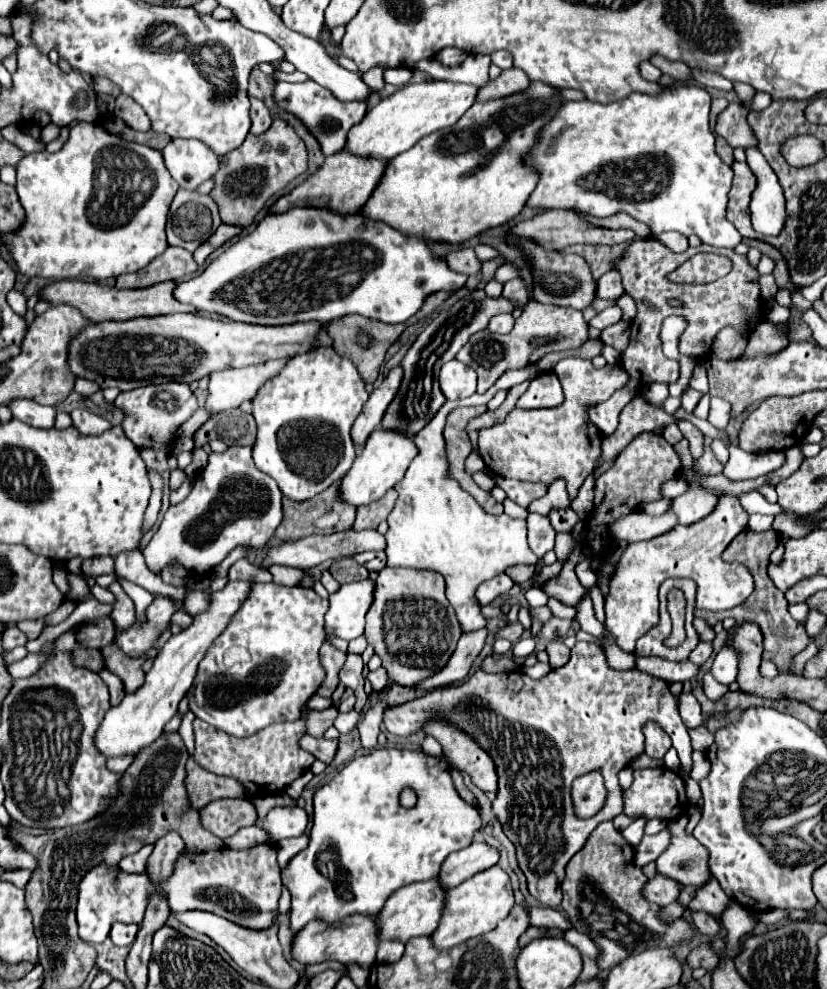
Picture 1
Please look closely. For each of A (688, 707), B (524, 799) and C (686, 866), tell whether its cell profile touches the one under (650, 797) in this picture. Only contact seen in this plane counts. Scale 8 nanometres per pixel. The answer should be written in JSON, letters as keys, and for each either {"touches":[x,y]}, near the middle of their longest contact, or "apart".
{"A":"apart","B":{"touches":[621,800]},"C":{"touches":[676,817]}}

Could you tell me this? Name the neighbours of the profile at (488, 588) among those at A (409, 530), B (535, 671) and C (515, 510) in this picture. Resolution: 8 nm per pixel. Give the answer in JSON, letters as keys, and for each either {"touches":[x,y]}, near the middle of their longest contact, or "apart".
{"A":{"touches":[480,584]},"B":"apart","C":"apart"}

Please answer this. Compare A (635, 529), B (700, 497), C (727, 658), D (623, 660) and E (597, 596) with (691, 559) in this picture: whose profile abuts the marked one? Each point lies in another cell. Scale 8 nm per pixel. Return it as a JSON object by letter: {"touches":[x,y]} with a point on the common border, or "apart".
{"A":{"touches":[654,537]},"B":{"touches":[701,519]},"C":"apart","D":{"touches":[623,649]},"E":{"touches":[604,612]}}

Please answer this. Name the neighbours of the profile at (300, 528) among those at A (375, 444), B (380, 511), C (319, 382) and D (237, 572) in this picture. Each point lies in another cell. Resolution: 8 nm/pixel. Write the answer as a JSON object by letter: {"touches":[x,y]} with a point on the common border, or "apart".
{"A":{"touches":[343,497]},"B":{"touches":[354,518]},"C":{"touches":[309,499]},"D":"apart"}

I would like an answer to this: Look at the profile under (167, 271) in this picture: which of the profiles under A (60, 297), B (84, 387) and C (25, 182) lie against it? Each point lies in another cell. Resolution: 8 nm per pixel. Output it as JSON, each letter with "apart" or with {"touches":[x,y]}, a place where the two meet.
{"A":{"touches":[147,286]},"B":"apart","C":{"touches":[144,266]}}

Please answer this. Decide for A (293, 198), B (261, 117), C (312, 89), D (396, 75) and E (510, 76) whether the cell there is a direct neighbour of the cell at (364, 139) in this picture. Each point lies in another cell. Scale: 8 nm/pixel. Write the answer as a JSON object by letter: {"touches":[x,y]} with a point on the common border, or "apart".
{"A":{"touches":[365,156]},"B":"apart","C":{"touches":[352,128]},"D":{"touches":[404,85]},"E":{"touches":[477,95]}}

